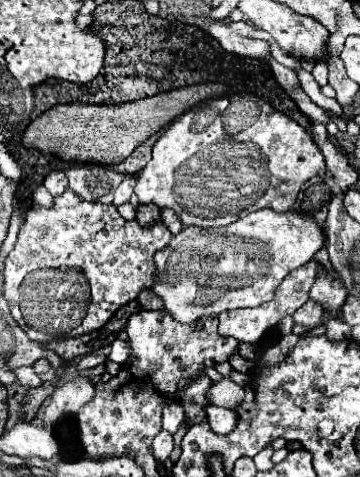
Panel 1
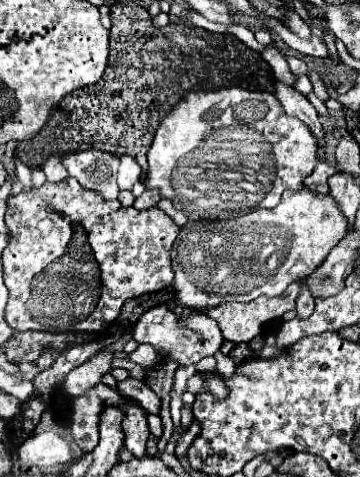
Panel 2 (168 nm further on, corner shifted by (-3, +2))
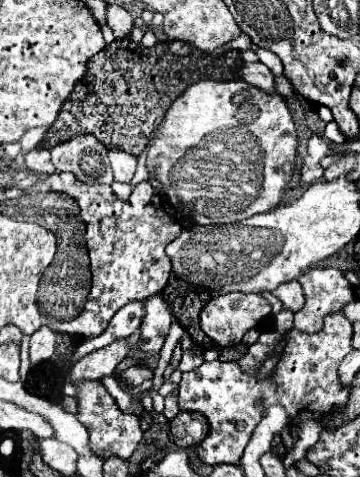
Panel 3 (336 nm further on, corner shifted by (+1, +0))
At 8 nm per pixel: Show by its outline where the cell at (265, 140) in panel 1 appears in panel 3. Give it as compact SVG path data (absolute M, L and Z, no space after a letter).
M233 79L233 81L199 81L199 83L191 85L169 107L163 123L159 125L159 129L155 133L155 139L151 141L149 155L147 155L147 169L155 171L155 177L163 183L163 195L165 195L165 199L169 203L169 207L173 207L173 209L187 209L195 223L199 223L199 225L235 223L235 221L251 217L255 213L267 213L281 201L281 195L285 193L287 183L291 181L291 175L295 171L295 147L297 147L295 125L293 125L293 119L289 115L287 103L285 103L285 99L279 93L265 93L265 91L245 83L243 79Z

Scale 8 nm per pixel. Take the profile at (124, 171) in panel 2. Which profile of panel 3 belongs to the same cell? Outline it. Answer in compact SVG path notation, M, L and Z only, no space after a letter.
M109 149L109 161L111 161L115 181L131 183L135 167L137 167L137 159L123 149Z

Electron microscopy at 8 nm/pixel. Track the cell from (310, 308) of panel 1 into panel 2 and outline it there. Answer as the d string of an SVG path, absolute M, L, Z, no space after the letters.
M305 287L303 293L299 293L299 297L297 297L297 315L301 319L307 319L313 313L313 309L315 309L315 297Z

